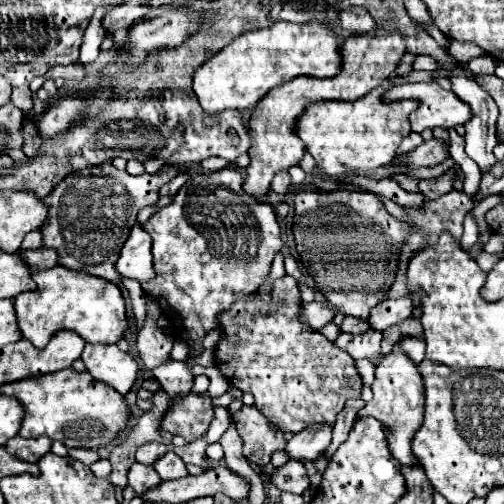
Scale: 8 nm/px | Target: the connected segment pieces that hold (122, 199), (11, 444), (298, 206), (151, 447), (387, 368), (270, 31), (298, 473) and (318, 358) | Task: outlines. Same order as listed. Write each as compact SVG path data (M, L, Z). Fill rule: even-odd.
M96 165L90 173L90 185L88 179L84 185L80 185L78 171L64 177L42 201L48 207L48 219L40 227L42 233L42 245L52 247L58 253L58 263L84 271L96 277L102 277L112 283L120 283L120 275L114 269L116 259L120 257L120 247L124 247L124 241L128 239L128 231L136 223L136 215L144 205L150 205L152 195L154 203L158 201L156 195L164 183L168 183L179 172L176 169L157 172L154 175L128 175L126 171L116 171L114 167L104 167L100 171L100 165ZM102 177L102 187L98 187ZM152 191L152 195L150 195ZM76 213L76 215L74 215Z
M12 437L4 449L10 453L10 455L16 455L18 459L22 461L28 461L28 463L36 463L42 455L46 455L52 447L52 441L50 439L24 439L24 437Z
M300 191L294 199L294 239L296 251L304 273L312 279L316 289L326 297L334 311L342 311L352 317L368 319L370 309L378 305L386 291L390 289L398 265L398 249L408 237L404 223L396 223L390 213L386 213L380 199L372 193L358 191Z
M150 441L150 443L144 443L138 447L136 451L136 461L138 463L146 463L146 465L152 465L158 457L162 457L164 453L168 451L168 447L164 443L156 443L156 441Z
M398 347L392 349L392 353L386 355L386 359L376 367L376 381L372 385L374 397L370 403L366 403L358 415L370 415L374 419L378 419L384 425L384 431L388 433L388 447L392 451L392 455L406 467L416 465L416 457L410 451L410 427L420 427L422 423L422 415L424 415L424 387L422 387L422 377L416 369L416 365L412 365L408 361L408 357L404 355L404 351L400 351Z
M274 23L266 29L248 31L236 37L228 47L212 55L194 71L192 89L206 113L226 109L254 109L256 103L276 85L288 83L298 75L334 77L340 71L340 41L332 27L318 23Z
M290 461L290 463L274 469L270 479L278 489L298 493L298 495L310 485L310 479L306 475L306 467L300 461Z
M284 277L274 281L272 295L254 297L248 295L232 305L218 316L218 325L224 329L224 337L232 343L218 343L216 351L216 367L222 375L240 391L252 393L256 407L282 431L300 433L312 425L334 425L338 411L342 411L348 399L360 399L362 377L356 371L354 359L340 351L334 343L330 343L322 333L312 331L298 323L300 311L300 291L298 283L292 277Z

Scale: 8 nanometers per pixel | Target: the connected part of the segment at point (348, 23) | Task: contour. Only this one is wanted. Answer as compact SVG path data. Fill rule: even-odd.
M346 7L340 11L340 27L352 35L362 35L374 31L372 27L376 27L376 23L372 23L372 15L362 7Z

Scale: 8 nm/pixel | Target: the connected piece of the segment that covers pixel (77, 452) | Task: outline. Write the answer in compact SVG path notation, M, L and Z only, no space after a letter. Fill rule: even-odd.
M70 449L68 451L68 455L70 457L74 457L74 459L78 459L78 461L82 461L84 465L92 465L94 461L98 461L100 457L98 457L98 453L94 451L94 449Z

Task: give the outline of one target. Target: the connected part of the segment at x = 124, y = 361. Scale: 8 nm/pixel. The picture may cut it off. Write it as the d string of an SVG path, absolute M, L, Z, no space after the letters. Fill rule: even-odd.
M86 343L82 351L82 361L86 365L86 371L98 383L106 383L122 395L132 389L138 365L128 353L120 351L116 345Z

